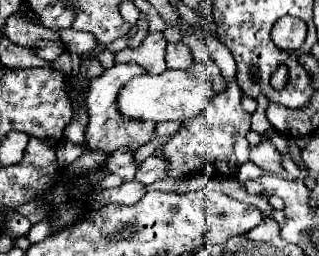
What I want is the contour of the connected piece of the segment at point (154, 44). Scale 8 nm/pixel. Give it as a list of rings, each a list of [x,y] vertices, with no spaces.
[[[162,31],[148,33],[136,49],[128,47],[128,49],[114,53],[114,63],[138,63],[152,75],[162,73],[166,71],[166,61],[164,61],[166,45],[168,41],[164,39]]]

